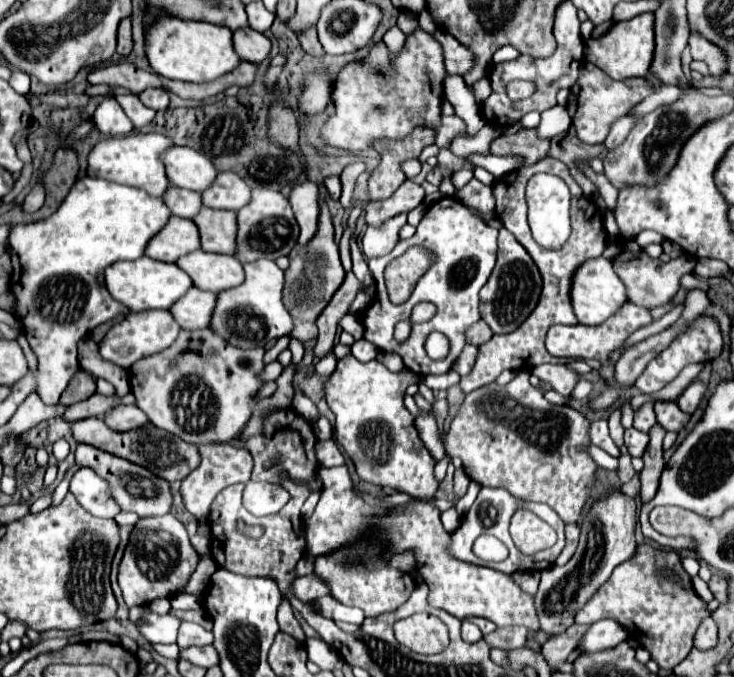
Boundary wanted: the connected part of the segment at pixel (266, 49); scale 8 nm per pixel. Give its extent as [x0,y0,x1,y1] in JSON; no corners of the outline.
[234,28,272,64]

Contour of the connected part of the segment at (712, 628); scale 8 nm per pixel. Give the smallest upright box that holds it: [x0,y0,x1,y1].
[694,618,718,650]

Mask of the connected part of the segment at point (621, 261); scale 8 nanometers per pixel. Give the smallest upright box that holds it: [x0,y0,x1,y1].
[614,250,696,310]

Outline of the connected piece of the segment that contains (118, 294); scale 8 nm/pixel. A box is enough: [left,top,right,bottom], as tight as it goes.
[104,256,192,312]

